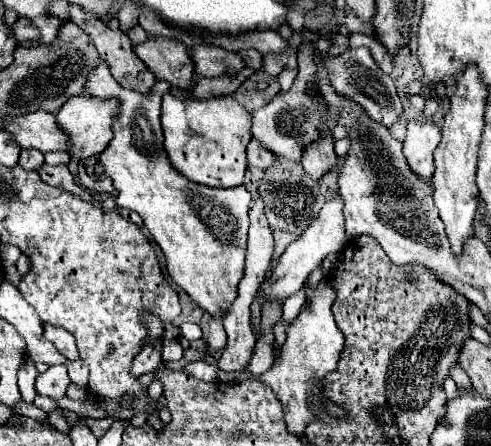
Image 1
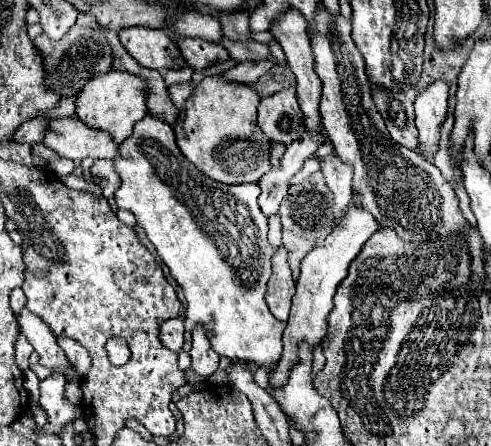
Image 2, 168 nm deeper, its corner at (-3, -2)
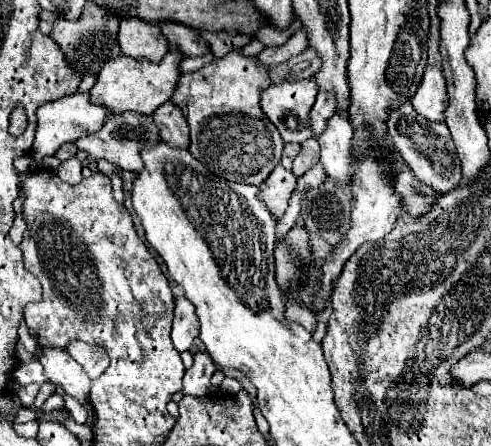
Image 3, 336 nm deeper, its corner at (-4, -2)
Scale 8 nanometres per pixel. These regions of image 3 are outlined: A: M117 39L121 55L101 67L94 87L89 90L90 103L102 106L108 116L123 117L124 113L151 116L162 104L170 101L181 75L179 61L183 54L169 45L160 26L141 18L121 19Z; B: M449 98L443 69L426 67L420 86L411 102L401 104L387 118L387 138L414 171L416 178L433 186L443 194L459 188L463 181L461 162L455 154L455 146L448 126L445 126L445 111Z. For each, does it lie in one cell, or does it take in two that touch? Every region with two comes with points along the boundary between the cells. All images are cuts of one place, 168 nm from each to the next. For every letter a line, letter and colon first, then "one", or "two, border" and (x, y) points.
A: two, border (172, 48), (157, 62), (121, 55)
B: two, border (411, 102), (413, 108), (427, 119), (444, 123)

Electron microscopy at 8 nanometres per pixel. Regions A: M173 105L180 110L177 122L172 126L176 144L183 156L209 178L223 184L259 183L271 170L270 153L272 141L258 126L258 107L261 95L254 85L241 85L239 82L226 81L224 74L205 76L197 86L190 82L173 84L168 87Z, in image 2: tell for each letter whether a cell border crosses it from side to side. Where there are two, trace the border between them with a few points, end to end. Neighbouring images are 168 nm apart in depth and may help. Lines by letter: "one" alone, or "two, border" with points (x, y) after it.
A: one

